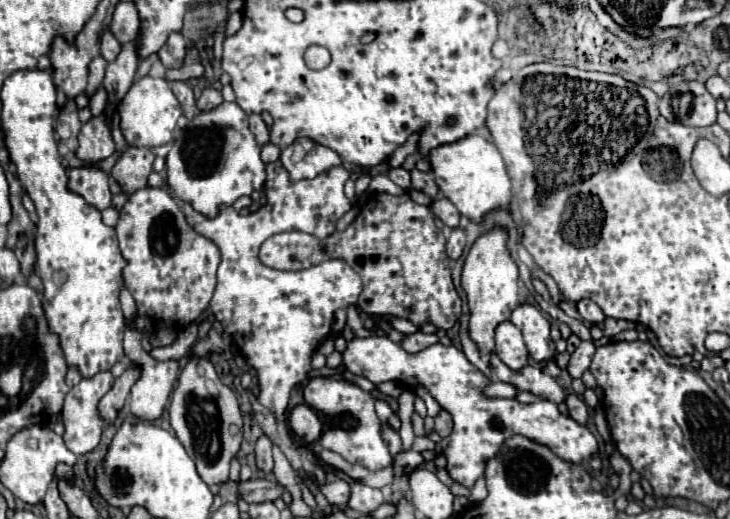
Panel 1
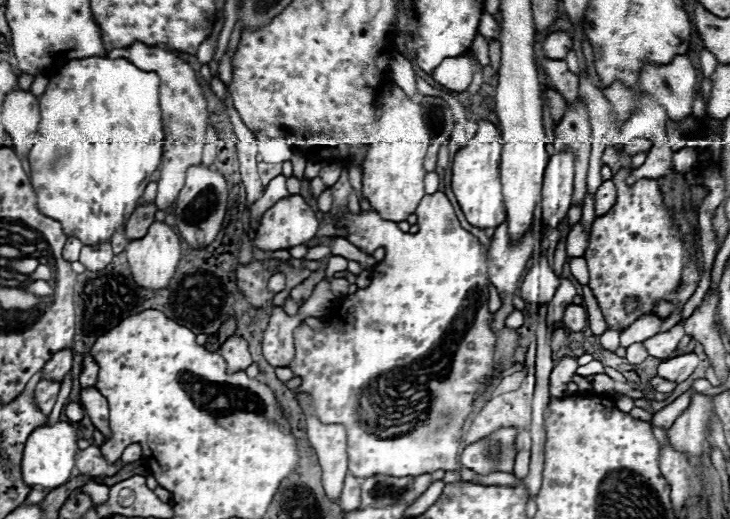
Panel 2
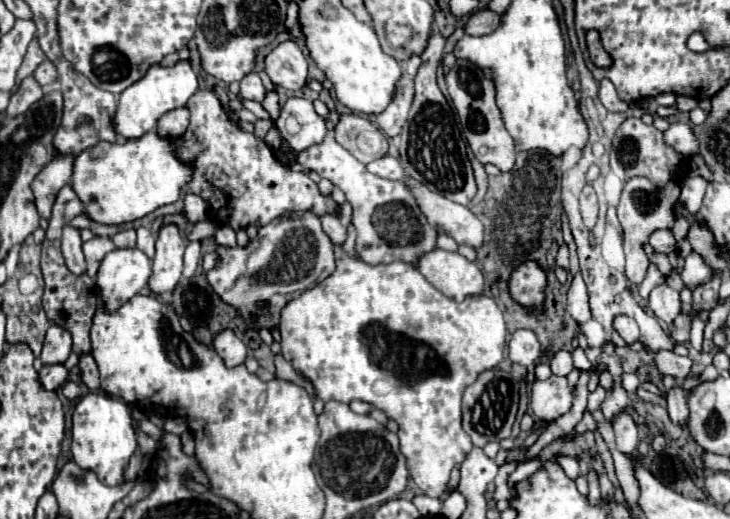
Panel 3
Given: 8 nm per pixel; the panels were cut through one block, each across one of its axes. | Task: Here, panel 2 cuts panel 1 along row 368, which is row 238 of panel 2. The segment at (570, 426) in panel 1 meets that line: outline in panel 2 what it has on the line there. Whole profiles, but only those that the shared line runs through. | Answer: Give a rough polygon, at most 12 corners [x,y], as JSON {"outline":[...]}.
{"outline":[[446,194],[296,328],[290,364],[350,474],[458,468],[494,370],[490,256]]}

